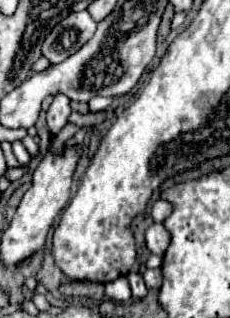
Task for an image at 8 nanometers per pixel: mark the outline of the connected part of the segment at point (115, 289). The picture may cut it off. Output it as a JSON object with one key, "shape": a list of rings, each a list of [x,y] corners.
{"shape":[[[118,277],[114,283],[110,281],[106,285],[106,297],[112,301],[130,301],[132,293],[130,293],[130,285],[126,277]]]}

